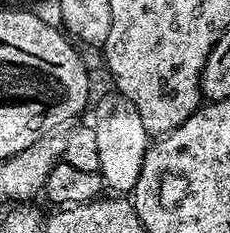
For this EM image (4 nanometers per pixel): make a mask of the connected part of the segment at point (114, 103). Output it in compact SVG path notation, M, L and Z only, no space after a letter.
M111 92L103 97L93 110L91 127L95 130L98 142L101 179L104 185L117 194L132 193L135 182L138 181L142 160L148 152L149 135L139 118L135 106L121 93Z

